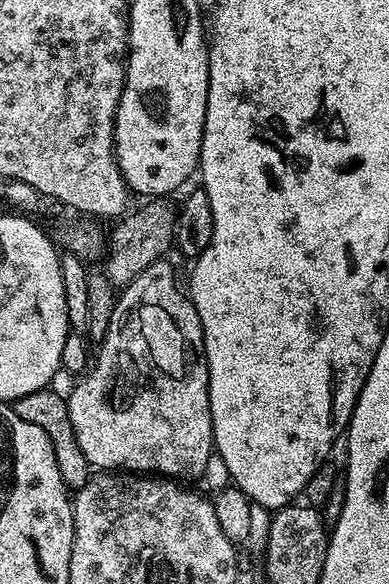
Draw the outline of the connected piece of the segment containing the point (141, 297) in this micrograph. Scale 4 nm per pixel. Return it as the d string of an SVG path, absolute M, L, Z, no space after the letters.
M168 259L150 263L133 281L119 290L116 306L110 317L109 330L104 340L99 342L94 353L94 367L77 380L74 391L68 396L70 411L70 427L74 427L74 439L78 439L78 447L82 447L82 455L86 455L89 466L96 471L131 471L136 475L159 475L165 479L184 479L180 477L200 477L208 469L208 460L213 460L212 416L210 415L210 391L208 390L208 360L204 354L204 332L198 319L198 311L191 303L189 294L176 286L176 273Z

